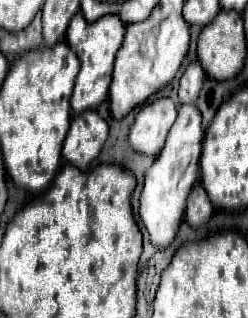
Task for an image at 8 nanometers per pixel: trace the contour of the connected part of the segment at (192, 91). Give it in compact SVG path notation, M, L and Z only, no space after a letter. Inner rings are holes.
M194 63L190 67L186 67L182 79L180 79L180 101L182 103L190 103L190 105L196 105L198 101L198 91L202 89L202 83L206 79L206 73L204 69L200 67L200 63Z

